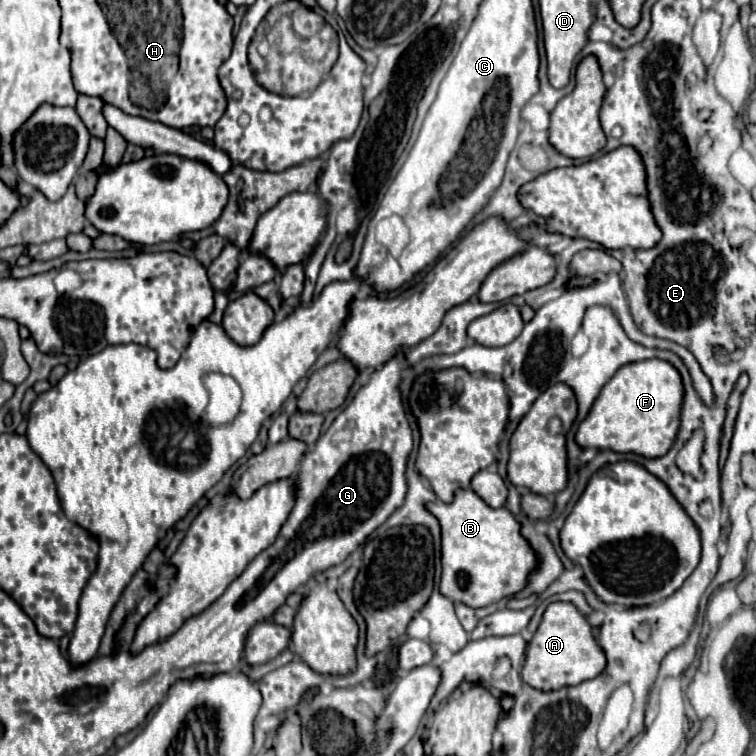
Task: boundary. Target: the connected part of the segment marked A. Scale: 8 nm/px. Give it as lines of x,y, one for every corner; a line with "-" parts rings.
552,602
546,608
534,638
528,642
522,678
536,690
558,690
596,678
604,670
604,666
604,650
598,644
586,616
580,614
578,608
570,602

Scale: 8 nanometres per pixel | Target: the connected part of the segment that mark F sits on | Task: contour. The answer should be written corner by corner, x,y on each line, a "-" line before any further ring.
650,358
622,366
600,390
588,418
580,424
576,442
582,448
610,448
646,458
664,456
678,434
684,386
680,372
666,360

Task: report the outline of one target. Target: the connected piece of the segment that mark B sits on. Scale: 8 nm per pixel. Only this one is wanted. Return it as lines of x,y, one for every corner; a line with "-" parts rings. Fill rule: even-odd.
472,488
458,490
452,504
432,502
428,510
440,520
442,526
442,582
440,592
452,602
462,602
472,608
494,604
502,598
510,598
526,588
528,576
538,568
538,556
530,542
520,532
520,522
508,508
490,508

